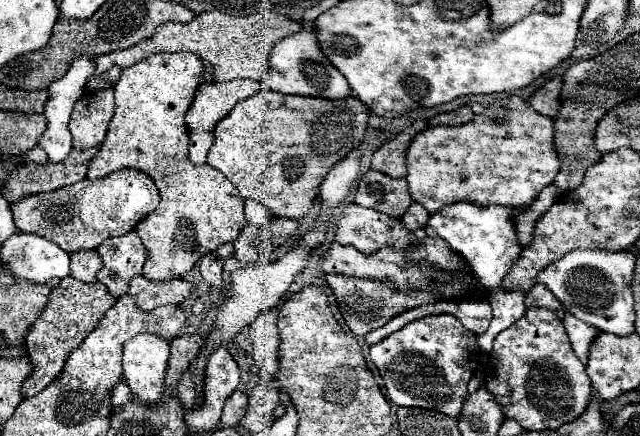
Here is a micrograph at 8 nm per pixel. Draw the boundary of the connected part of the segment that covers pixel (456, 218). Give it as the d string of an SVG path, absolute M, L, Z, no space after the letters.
M456 202L456 204L444 206L442 210L430 216L426 234L430 238L442 238L452 250L462 254L470 266L474 280L484 288L494 290L502 284L504 276L512 270L512 266L520 258L518 238L512 228L514 214L516 214L516 208L506 208L506 206L480 208L470 202Z

